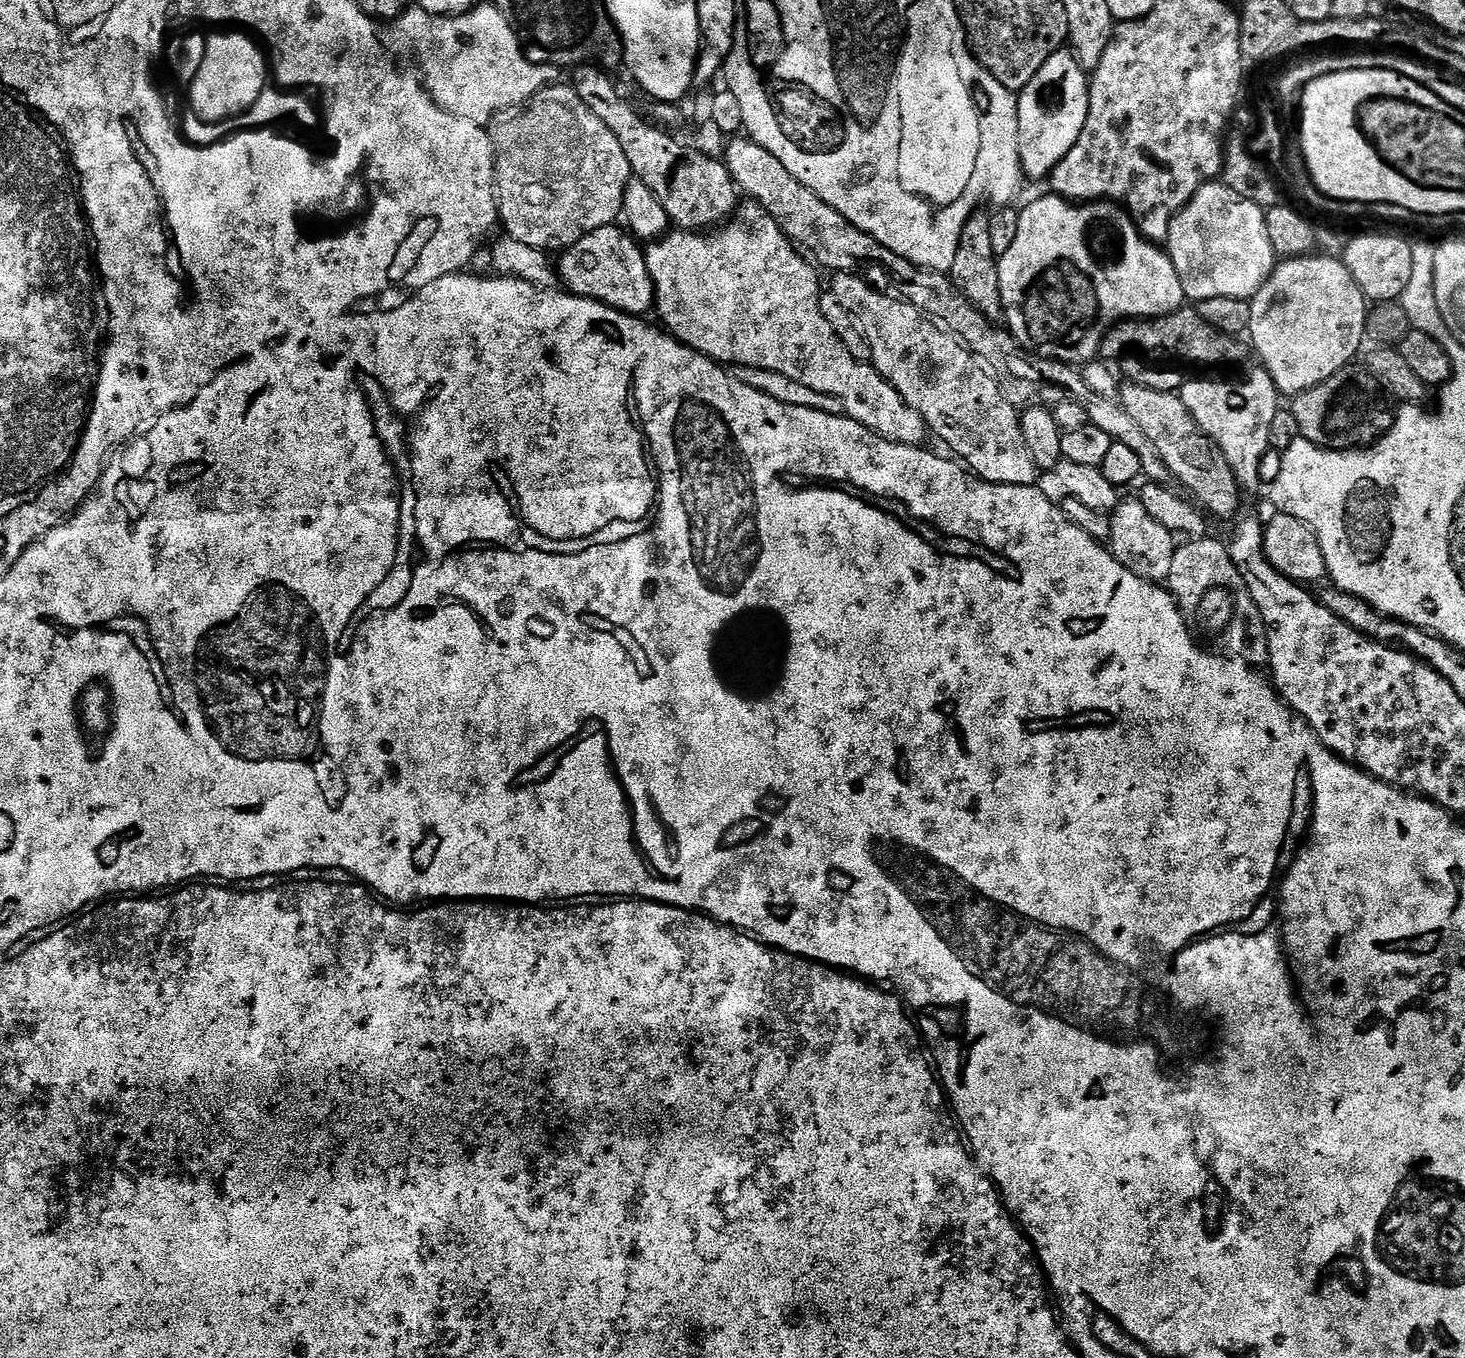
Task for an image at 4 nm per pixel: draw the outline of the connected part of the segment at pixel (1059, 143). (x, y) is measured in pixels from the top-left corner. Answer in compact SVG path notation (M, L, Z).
M1061 50L1053 54L1052 57L1034 74L1034 78L1026 87L1018 93L1016 101L1016 123L1015 131L1020 131L1020 164L1024 167L1024 172L1034 179L1040 180L1051 177L1052 171L1070 154L1074 142L1082 134L1082 126L1088 117L1088 86L1090 83L1089 73L1081 66L1071 51Z

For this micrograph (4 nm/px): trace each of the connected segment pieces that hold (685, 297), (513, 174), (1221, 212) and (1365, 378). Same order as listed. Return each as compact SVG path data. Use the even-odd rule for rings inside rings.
M755 202L749 203L749 205L749 208L741 207L739 209L738 217L740 216L740 220L736 220L737 218L729 219L724 226L728 228L721 227L716 230L721 230L721 232L713 231L711 234L701 234L696 230L672 230L663 238L647 245L644 257L646 258L646 266L650 270L652 285L656 288L654 312L655 315L660 315L661 321L659 320L659 323L676 339L687 344L689 348L704 353L705 356L709 356L711 360L715 360L721 365L740 364L741 369L764 368L767 372L786 374L786 378L794 378L794 382L802 382L802 386L810 386L810 390L818 390L818 394L830 394L841 400L844 404L845 413L852 419L857 420L863 428L870 428L873 432L879 432L881 436L887 436L906 444L923 445L924 439L930 436L928 421L922 418L922 414L918 414L918 410L908 407L908 403L900 397L896 387L889 380L885 380L871 363L864 363L854 358L839 337L836 336L834 328L826 320L826 315L823 313L825 305L820 302L819 274L821 275L821 273L818 271L817 265L797 245L792 243L792 239L784 232L779 220L775 220L766 209L761 208Z
M553 82L530 97L527 104L500 113L490 124L492 145L496 151L496 191L498 220L511 239L526 242L541 250L567 250L586 234L615 225L621 219L626 186L634 179L632 163L622 150L622 142L578 98L575 87Z
M1222 182L1203 184L1192 196L1192 200L1172 220L1166 241L1166 251L1178 270L1182 290L1189 301L1199 302L1206 298L1238 298L1248 300L1255 296L1272 274L1278 263L1276 251L1272 248L1270 234L1264 221L1265 209L1254 202L1246 202L1234 190Z
M1349 366L1326 378L1326 382L1291 397L1290 411L1298 418L1298 430L1303 439L1320 448L1347 452L1375 445L1392 429L1396 412L1387 399L1384 387L1367 370Z

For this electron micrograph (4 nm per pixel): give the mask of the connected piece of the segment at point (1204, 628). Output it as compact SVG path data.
M1192 538L1177 547L1166 587L1176 597L1176 603L1190 617L1191 627L1201 637L1204 635L1206 639L1213 640L1217 644L1215 647L1221 653L1238 660L1245 660L1253 666L1267 665L1269 663L1268 631L1262 622L1262 614L1258 606L1254 606L1254 598L1250 598L1250 590L1246 590L1246 582L1242 582L1242 574L1238 574L1238 566L1234 566L1230 558L1228 544L1224 542L1219 544L1218 541L1212 539Z

